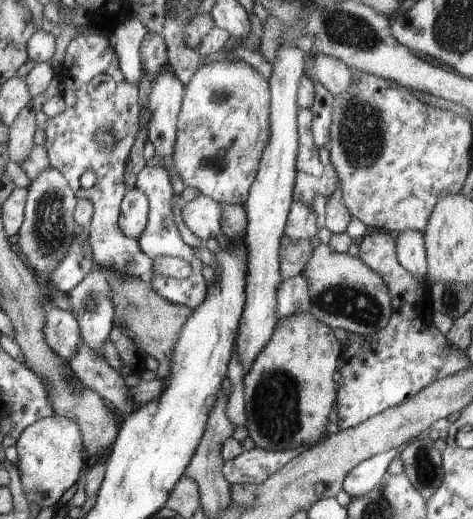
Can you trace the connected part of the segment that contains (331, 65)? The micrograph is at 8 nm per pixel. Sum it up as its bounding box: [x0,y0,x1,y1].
[307,54,353,96]

